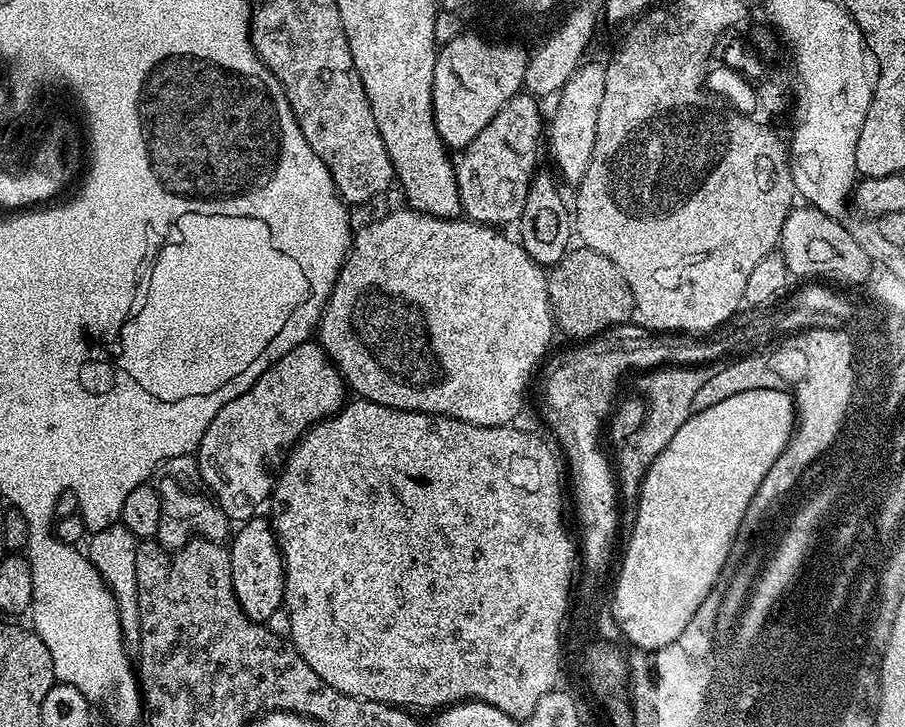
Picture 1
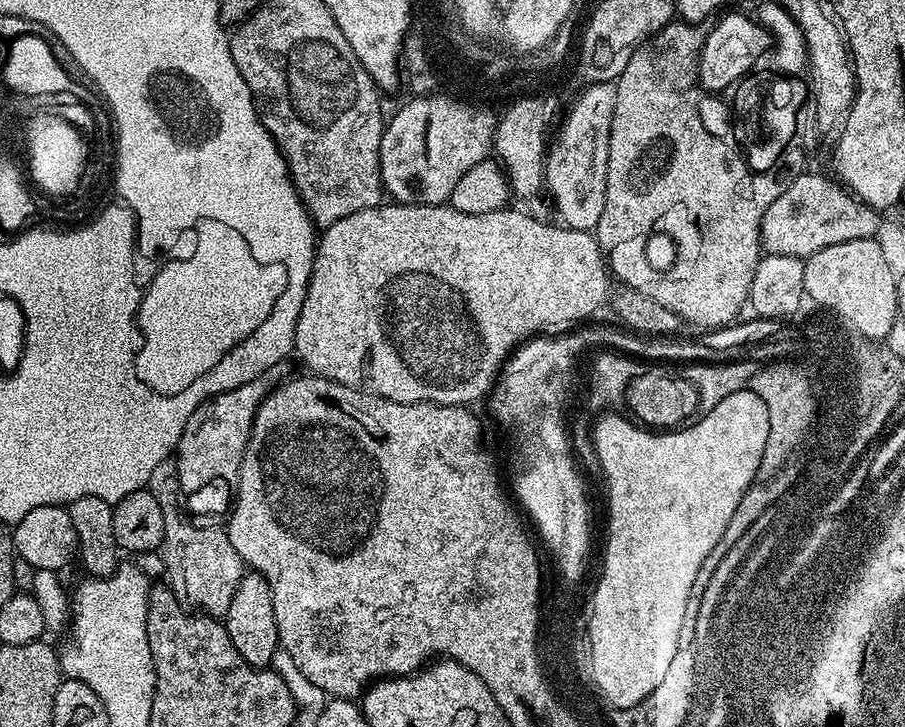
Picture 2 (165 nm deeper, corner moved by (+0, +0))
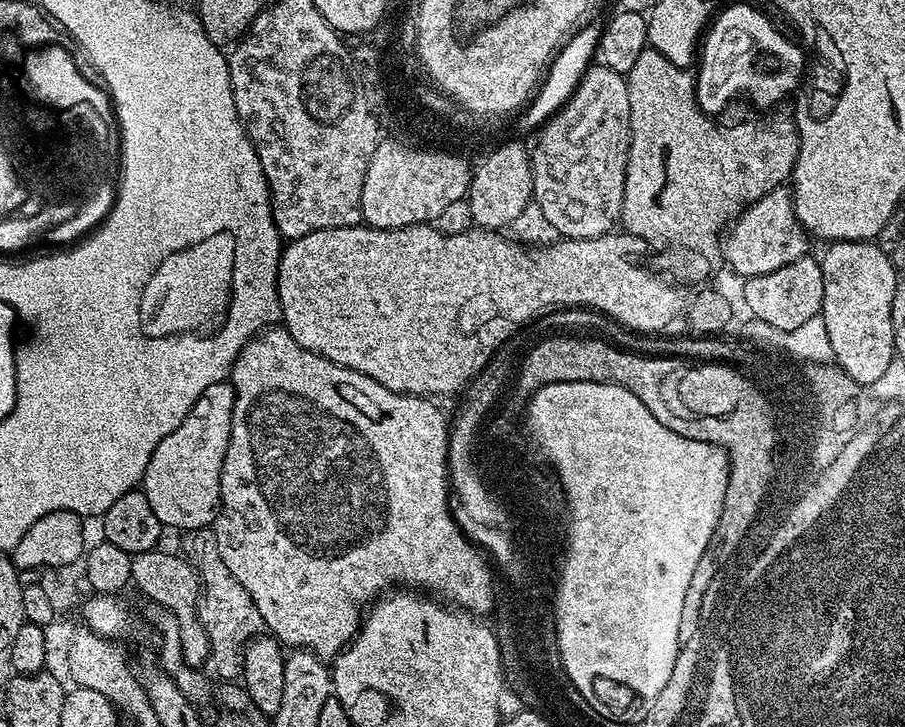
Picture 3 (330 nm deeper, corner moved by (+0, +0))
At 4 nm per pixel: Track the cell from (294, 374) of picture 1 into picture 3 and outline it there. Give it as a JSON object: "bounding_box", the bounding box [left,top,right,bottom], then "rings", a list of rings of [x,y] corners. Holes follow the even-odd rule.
{"bounding_box":[142,380,234,532],"rings":[[[228,380],[218,382],[214,386],[206,386],[202,394],[198,394],[198,402],[190,406],[190,414],[182,418],[178,430],[166,434],[162,442],[150,454],[150,462],[144,471],[142,490],[146,494],[146,502],[150,502],[158,522],[165,529],[180,528],[184,532],[193,532],[201,527],[203,516],[211,517],[220,507],[220,479],[222,478],[222,462],[226,458],[226,446],[230,442],[230,426],[234,414],[234,390]]]}

